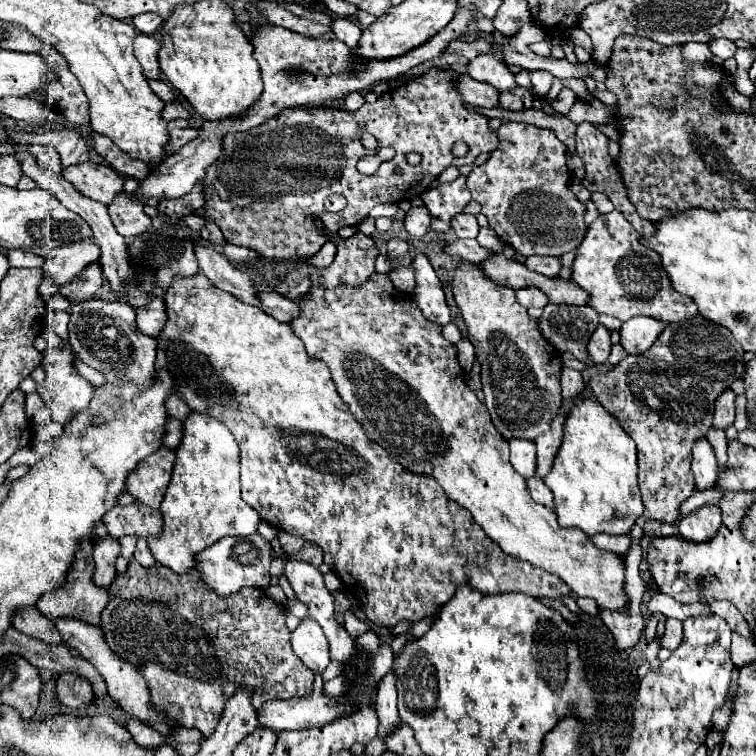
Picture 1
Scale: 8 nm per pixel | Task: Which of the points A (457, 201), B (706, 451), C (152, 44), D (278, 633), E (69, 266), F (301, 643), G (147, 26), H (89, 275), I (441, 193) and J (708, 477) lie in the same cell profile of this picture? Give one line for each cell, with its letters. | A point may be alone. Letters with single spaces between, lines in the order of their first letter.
A I
B J
C
D
E
F
G
H

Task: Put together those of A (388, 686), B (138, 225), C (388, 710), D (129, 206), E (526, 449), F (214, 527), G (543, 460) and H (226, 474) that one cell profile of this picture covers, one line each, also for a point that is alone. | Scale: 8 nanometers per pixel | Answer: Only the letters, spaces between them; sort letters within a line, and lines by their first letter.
A C
B D
E
F H
G

